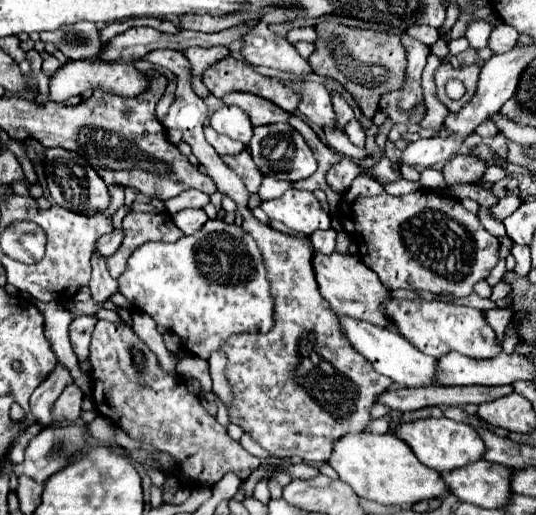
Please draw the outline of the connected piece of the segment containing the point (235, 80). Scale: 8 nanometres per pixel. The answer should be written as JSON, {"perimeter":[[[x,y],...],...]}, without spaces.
{"perimeter":[[[232,56],[212,64],[202,74],[202,82],[216,98],[222,98],[230,92],[250,92],[274,102],[288,112],[294,112],[300,102],[298,94],[286,88],[280,80],[260,76],[250,66],[240,60],[234,60]]]}

